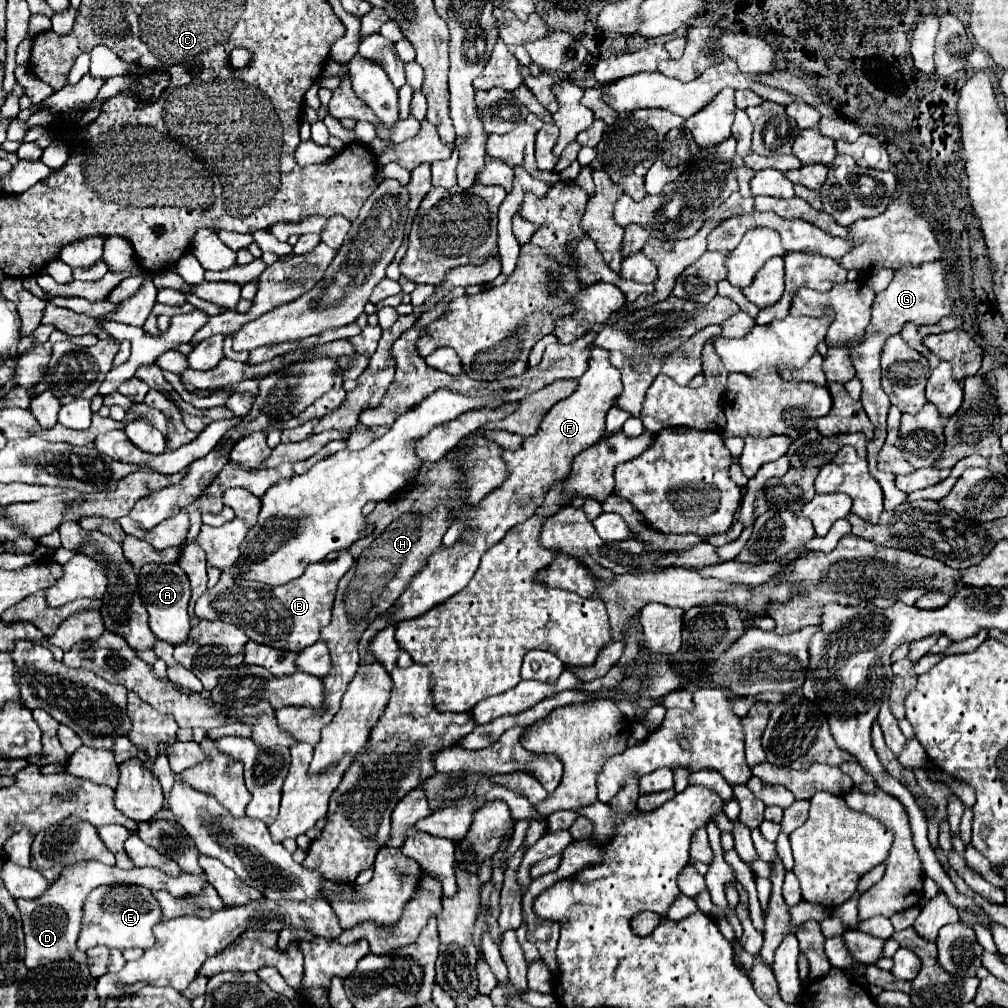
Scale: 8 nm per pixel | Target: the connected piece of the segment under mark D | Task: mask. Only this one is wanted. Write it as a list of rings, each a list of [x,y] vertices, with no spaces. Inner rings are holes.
[[[98,860],[74,864],[72,868],[66,868],[64,872],[60,872],[60,878],[50,882],[48,892],[44,892],[44,896],[38,896],[36,900],[16,900],[16,906],[20,908],[20,916],[22,916],[24,936],[26,936],[26,968],[36,968],[36,966],[44,966],[50,962],[64,962],[64,960],[76,960],[84,964],[86,954],[76,948],[80,922],[82,922],[82,902],[92,888],[102,884],[108,886],[112,882],[130,882],[150,890],[168,890],[172,896],[188,896],[188,894],[202,892],[202,884],[206,882],[206,878],[192,876],[186,872],[180,874],[178,878],[172,878],[160,872],[158,868],[122,870],[118,866],[104,866]]]

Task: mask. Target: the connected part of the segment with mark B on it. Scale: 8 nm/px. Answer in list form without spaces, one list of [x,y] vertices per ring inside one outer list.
[[[344,552],[330,564],[310,564],[304,570],[304,576],[284,586],[266,586],[260,582],[238,580],[236,566],[232,566],[230,570],[222,572],[218,584],[212,590],[206,590],[204,596],[198,598],[194,612],[200,620],[214,620],[218,616],[224,622],[238,624],[254,642],[274,646],[278,650],[298,652],[316,644],[320,628],[330,624],[336,586],[340,578],[350,570],[352,562],[352,556]]]

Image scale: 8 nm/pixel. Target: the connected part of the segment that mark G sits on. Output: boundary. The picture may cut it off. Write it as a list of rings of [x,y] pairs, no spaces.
[[[928,262],[928,264],[920,264],[920,266],[898,268],[892,284],[884,292],[876,294],[876,298],[874,298],[872,320],[864,332],[864,340],[856,346],[848,346],[854,368],[856,368],[856,376],[862,382],[860,402],[862,402],[870,422],[874,424],[874,438],[868,442],[868,464],[870,464],[872,476],[880,482],[880,486],[884,490],[884,508],[886,510],[894,510],[898,504],[902,504],[906,500],[906,494],[894,486],[894,474],[880,472],[876,468],[876,456],[878,456],[880,448],[884,446],[884,438],[886,438],[886,414],[890,408],[890,400],[888,400],[888,396],[884,396],[884,390],[880,388],[880,354],[882,354],[882,346],[884,346],[886,338],[900,334],[900,330],[906,322],[912,322],[916,326],[936,324],[936,322],[940,322],[940,318],[944,318],[952,312],[952,302],[948,298],[948,290],[946,290],[946,282],[944,282],[944,274],[946,274],[944,268],[946,268],[944,262]]]

